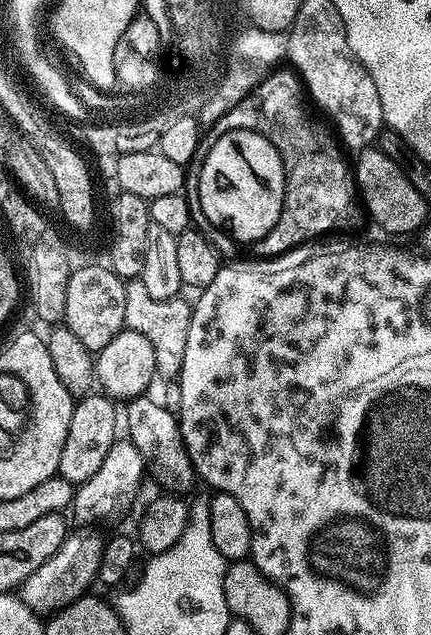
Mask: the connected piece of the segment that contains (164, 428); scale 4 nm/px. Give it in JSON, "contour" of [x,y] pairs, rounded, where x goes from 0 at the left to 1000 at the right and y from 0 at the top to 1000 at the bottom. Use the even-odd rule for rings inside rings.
{"contour":[[[341,622],[311,625],[295,633],[283,644],[283,669],[297,674],[295,693],[320,704],[325,715],[339,721],[339,739],[353,751],[374,764],[374,772],[399,780],[434,778],[434,770],[450,759],[450,740],[445,724],[432,710],[432,698],[422,691],[422,679],[411,652],[385,641],[367,641]]]}

